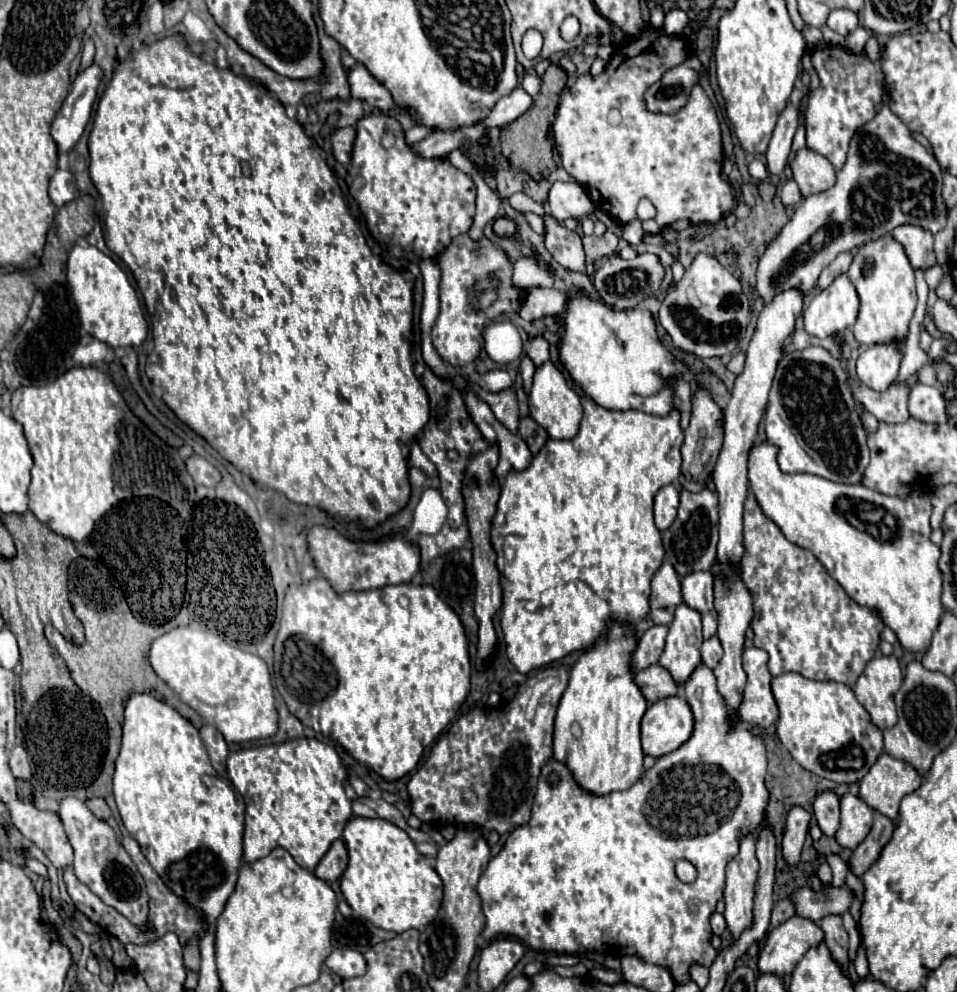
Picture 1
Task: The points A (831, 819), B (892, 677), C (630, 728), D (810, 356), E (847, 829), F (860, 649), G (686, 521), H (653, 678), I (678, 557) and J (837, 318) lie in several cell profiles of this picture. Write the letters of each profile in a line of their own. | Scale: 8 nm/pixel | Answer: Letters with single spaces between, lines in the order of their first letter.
A
B
C
D
E
F
G I
H
J

